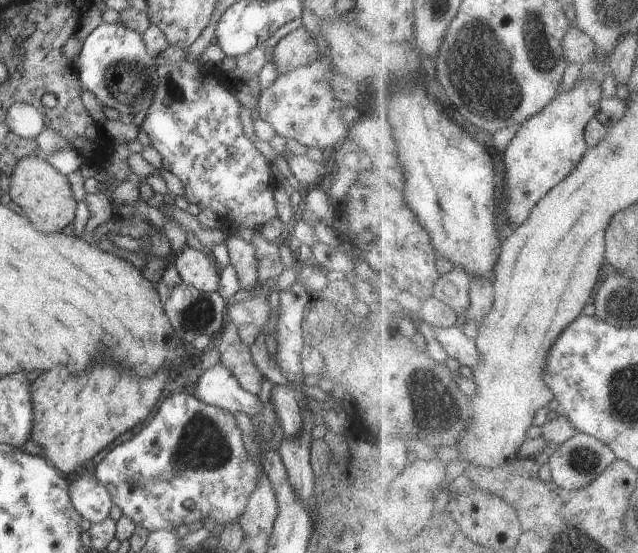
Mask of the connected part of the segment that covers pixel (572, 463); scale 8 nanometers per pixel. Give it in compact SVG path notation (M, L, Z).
M579 431L578 435L562 443L560 449L550 458L552 479L565 490L576 492L594 483L618 459L618 454L605 441Z

